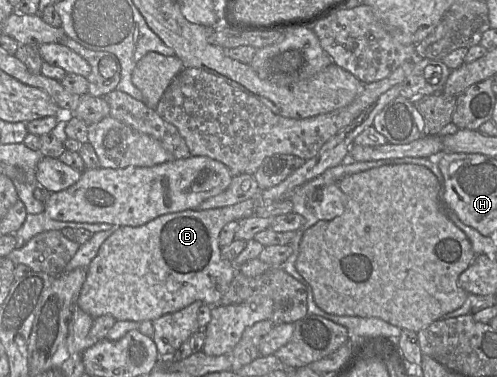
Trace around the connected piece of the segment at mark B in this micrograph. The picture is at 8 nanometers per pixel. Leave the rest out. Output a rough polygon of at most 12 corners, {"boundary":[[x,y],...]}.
{"boundary":[[258,196],[120,226],[87,267],[93,319],[219,304],[220,231]]}

